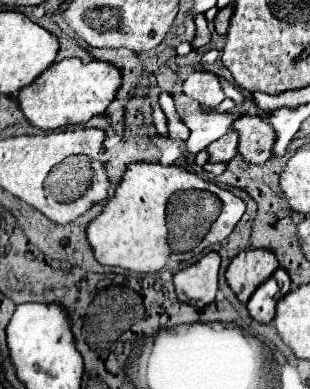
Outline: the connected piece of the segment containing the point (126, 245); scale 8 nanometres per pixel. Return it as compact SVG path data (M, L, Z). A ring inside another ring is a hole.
M132 163L126 167L114 197L106 203L106 207L100 211L98 217L90 221L86 227L86 237L88 243L94 251L94 257L100 265L110 265L110 267L122 267L130 269L136 273L156 273L170 263L184 261L188 257L194 257L208 249L210 245L222 243L234 229L234 225L240 221L244 213L244 201L232 195L226 189L220 189L214 183L202 181L194 173L186 171L184 167L176 165L158 165L158 163ZM186 189L204 189L214 193L222 201L222 211L218 219L212 223L210 231L206 237L200 241L200 245L188 253L172 253L170 243L168 243L168 229L166 229L166 203L172 193L176 191L186 191Z

